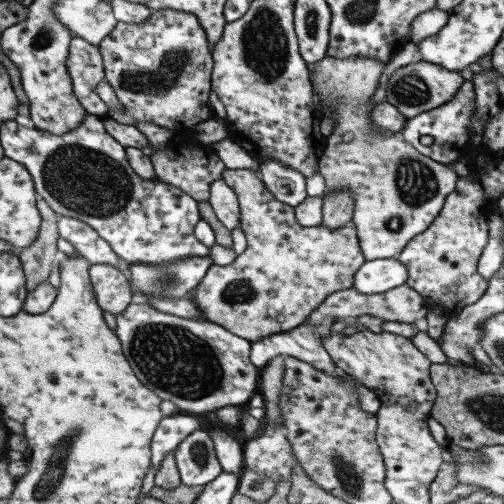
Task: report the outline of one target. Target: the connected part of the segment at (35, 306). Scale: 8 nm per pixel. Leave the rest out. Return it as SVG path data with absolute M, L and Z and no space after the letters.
M56 260L51 265L47 280L40 282L33 290L26 291L26 299L23 301L22 310L34 315L45 312L56 297L56 289L60 285L59 265Z

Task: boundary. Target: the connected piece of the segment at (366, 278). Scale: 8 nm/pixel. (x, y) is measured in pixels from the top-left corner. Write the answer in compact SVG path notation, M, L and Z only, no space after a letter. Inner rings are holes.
M397 258L366 260L354 272L352 287L363 294L379 294L406 282L407 267Z

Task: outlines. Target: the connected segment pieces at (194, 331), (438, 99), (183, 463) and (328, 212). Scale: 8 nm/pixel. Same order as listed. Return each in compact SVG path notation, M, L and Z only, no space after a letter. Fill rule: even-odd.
M140 301L129 303L123 312L114 317L115 336L137 380L161 400L173 402L178 412L199 415L229 404L246 405L257 392L259 369L251 364L248 357L251 342L231 334L226 328L205 319L191 320L159 312Z
M417 61L397 69L388 80L385 86L385 100L387 104L395 107L397 112L405 119L417 116L447 103L455 92L461 88L464 79L459 73L447 70L438 64L431 64L427 61Z
M203 429L185 437L174 449L173 456L180 484L185 486L203 487L222 472L211 437Z
M337 189L324 194L322 198L323 228L337 230L352 220L354 200L352 192L347 189Z

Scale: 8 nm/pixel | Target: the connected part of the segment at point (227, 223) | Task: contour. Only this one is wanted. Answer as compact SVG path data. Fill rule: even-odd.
M214 180L210 184L210 195L208 203L227 231L237 229L240 226L238 200L236 194L227 186L223 180Z

